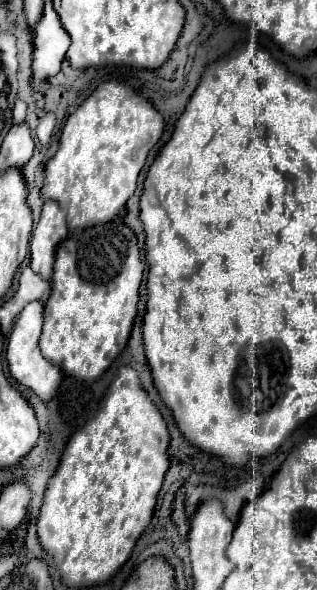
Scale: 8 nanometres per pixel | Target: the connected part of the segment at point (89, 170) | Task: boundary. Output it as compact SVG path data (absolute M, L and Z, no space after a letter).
M104 82L100 84L78 108L72 112L64 124L58 152L46 164L46 178L42 186L44 200L56 200L66 206L68 228L86 228L98 222L110 222L134 194L138 172L142 170L150 148L160 140L164 130L164 118L150 106L146 98L134 92L132 86L124 82Z

